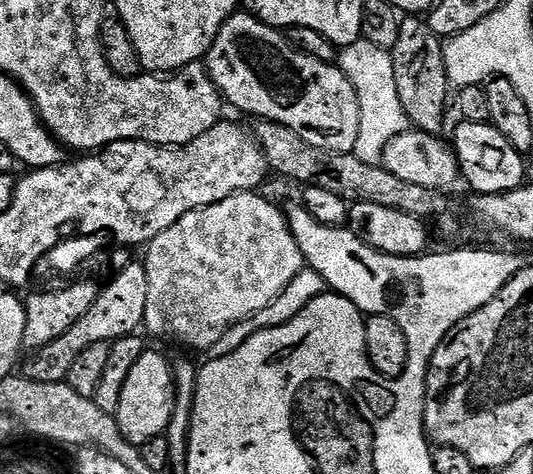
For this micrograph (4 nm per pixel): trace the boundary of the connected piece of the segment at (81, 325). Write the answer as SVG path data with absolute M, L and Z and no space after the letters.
M133 261L114 277L116 279L108 287L104 286L100 290L97 301L93 301L93 309L89 309L89 313L85 313L85 317L81 317L77 325L72 325L66 333L61 333L61 337L57 337L57 341L34 352L28 358L31 360L27 363L27 371L25 370L26 378L46 383L64 382L73 360L84 349L89 349L89 345L112 344L121 337L136 334L143 327L145 305L149 305L149 277L146 266L142 262Z

